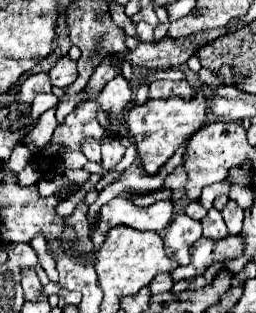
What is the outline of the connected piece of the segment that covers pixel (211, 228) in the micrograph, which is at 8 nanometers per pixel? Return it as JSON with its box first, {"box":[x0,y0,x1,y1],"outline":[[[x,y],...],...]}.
{"box":[200,208,228,240],"outline":[[[210,208],[208,214],[200,220],[200,224],[202,224],[202,228],[204,228],[204,238],[220,240],[220,238],[226,238],[226,236],[228,236],[226,222],[224,222],[222,214],[220,214],[216,208]]]}

